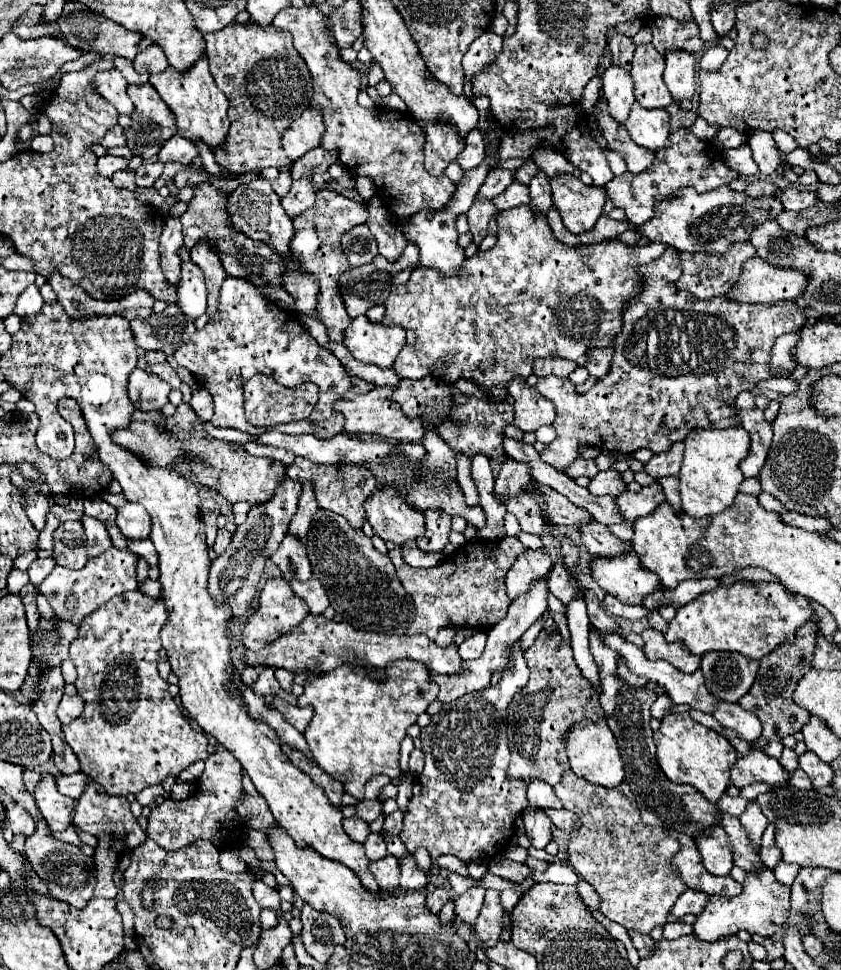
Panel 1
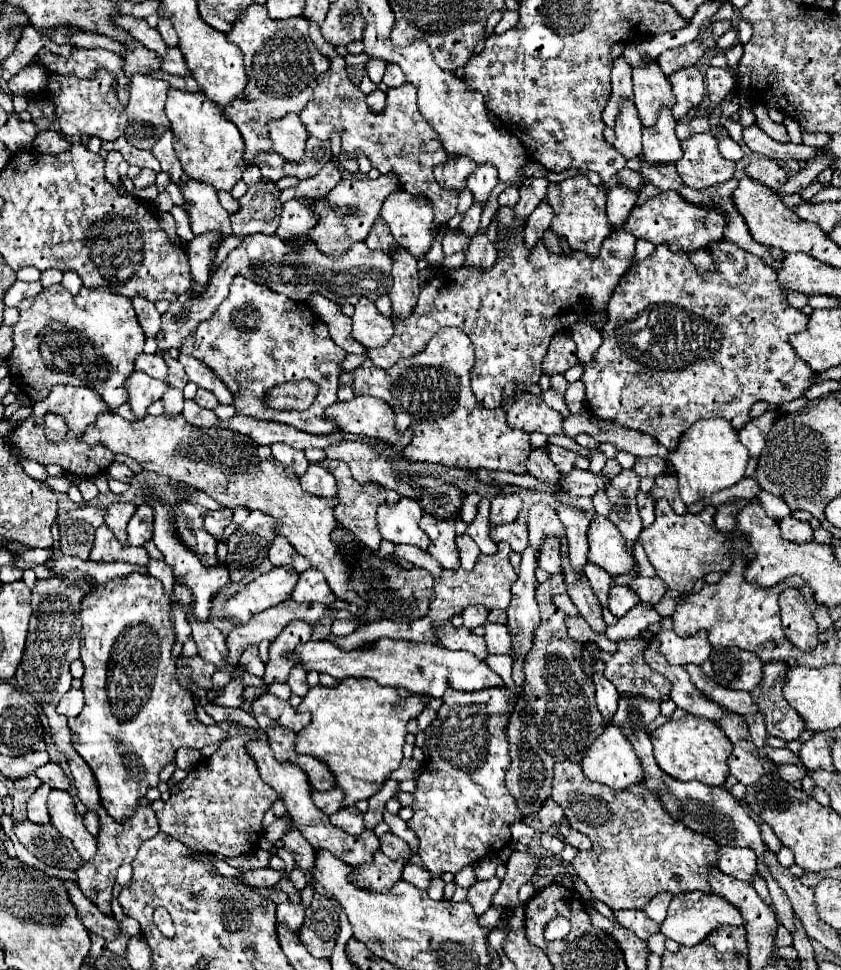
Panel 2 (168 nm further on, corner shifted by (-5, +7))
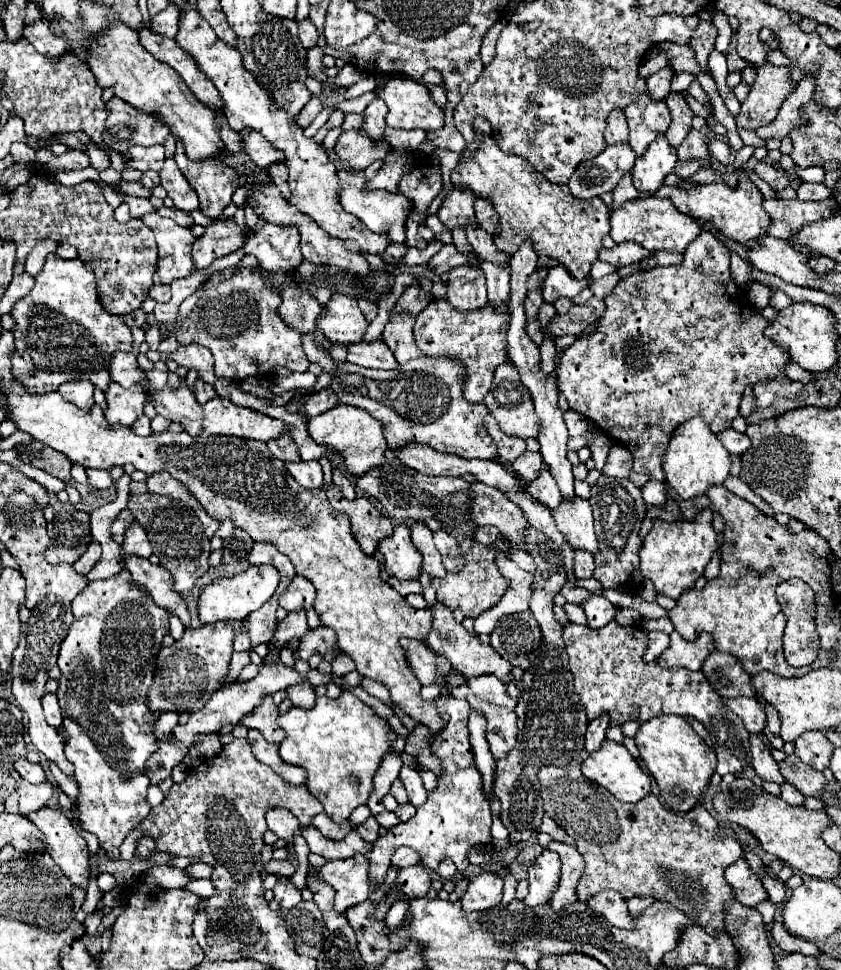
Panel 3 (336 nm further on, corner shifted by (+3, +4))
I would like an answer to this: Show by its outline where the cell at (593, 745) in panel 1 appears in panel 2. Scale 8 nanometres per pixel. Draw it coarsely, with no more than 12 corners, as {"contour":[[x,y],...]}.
{"contour":[[612,724],[588,748],[588,780],[628,790],[644,780],[632,744]]}

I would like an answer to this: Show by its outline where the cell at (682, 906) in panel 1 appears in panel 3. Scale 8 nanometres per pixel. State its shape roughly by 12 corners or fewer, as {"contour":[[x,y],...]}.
{"contour":[[652,897],[628,899],[628,909],[640,917],[656,899]]}

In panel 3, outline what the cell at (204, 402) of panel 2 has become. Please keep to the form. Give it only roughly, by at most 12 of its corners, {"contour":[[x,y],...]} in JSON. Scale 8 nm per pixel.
{"contour":[[198,379],[194,385],[198,403],[206,403],[216,395],[210,383]]}

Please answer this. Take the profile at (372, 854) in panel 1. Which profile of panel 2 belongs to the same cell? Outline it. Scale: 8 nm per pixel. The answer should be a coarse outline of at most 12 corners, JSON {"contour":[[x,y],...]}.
{"contour":[[392,832],[380,836],[380,850],[392,860],[410,860],[412,848]]}

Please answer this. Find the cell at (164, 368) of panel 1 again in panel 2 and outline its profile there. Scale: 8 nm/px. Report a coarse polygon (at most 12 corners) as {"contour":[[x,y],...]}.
{"contour":[[140,354],[136,370],[156,380],[168,376],[168,366],[158,354]]}

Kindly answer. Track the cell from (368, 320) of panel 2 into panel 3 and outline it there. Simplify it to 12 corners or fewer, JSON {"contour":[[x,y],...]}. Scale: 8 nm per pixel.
{"contour":[[334,295],[320,329],[334,343],[362,343],[370,321],[356,299]]}

